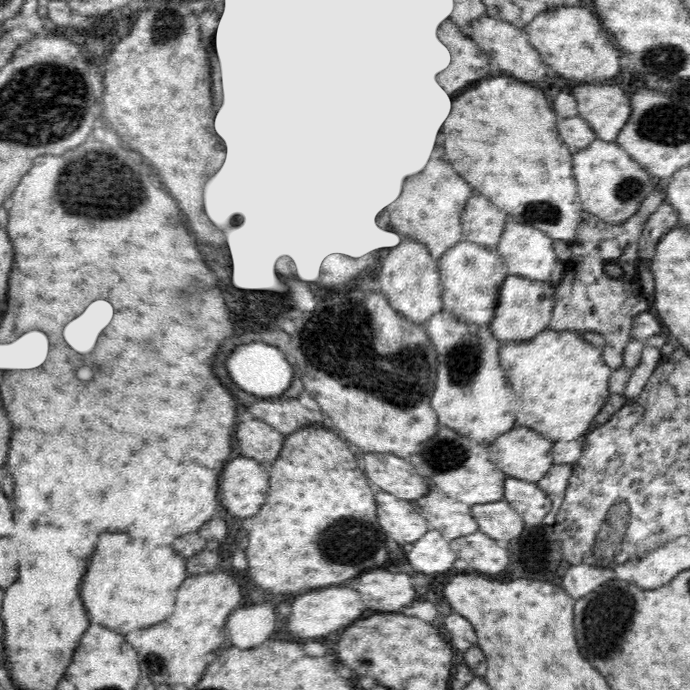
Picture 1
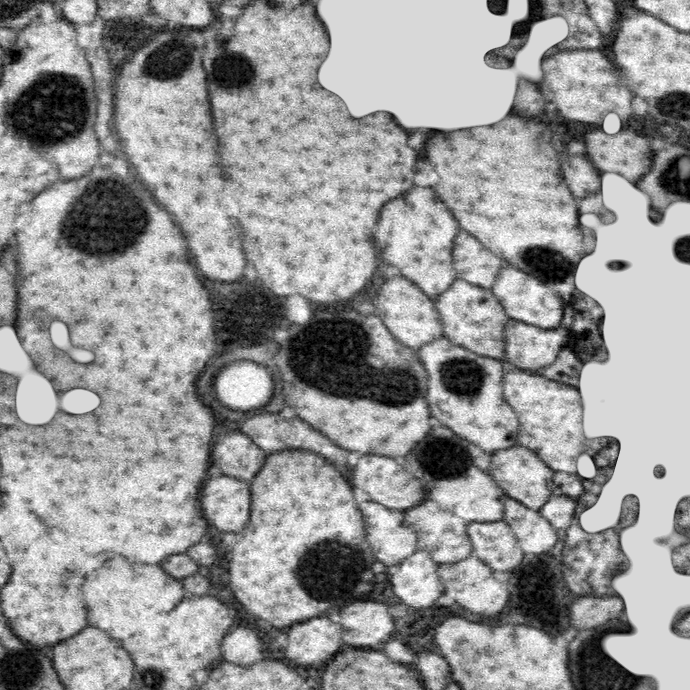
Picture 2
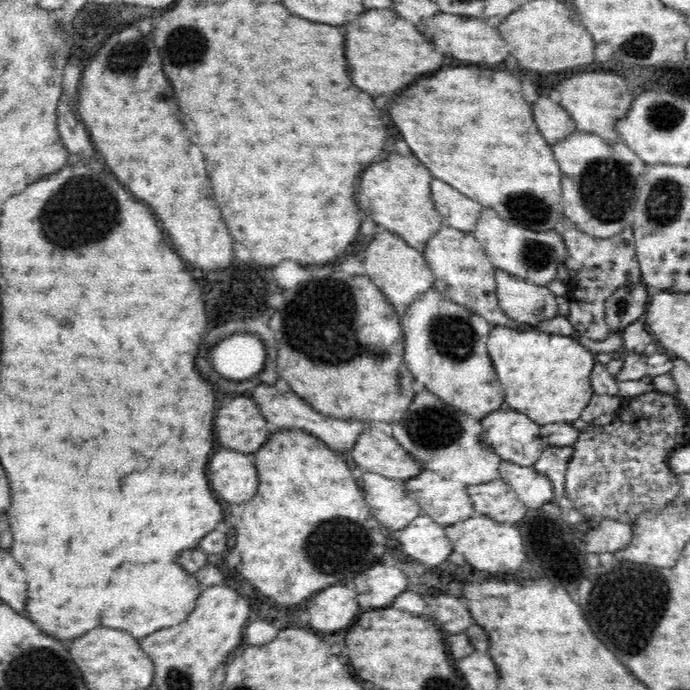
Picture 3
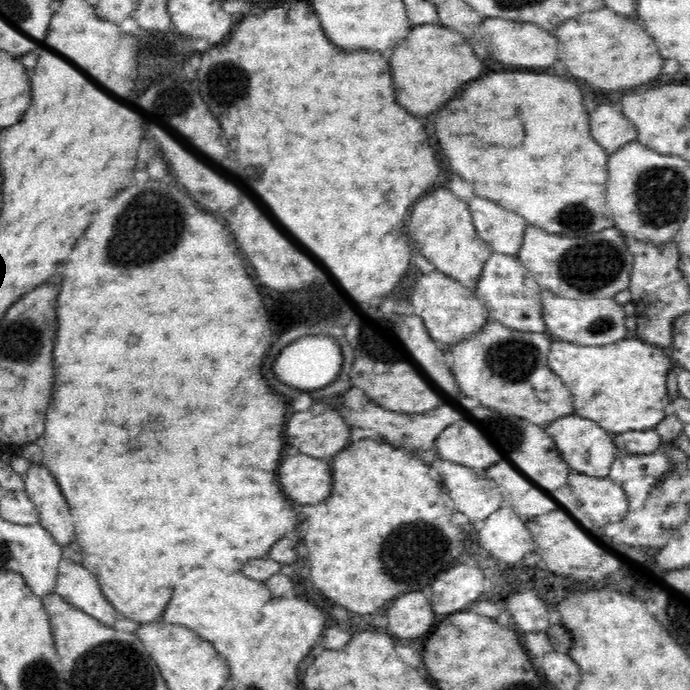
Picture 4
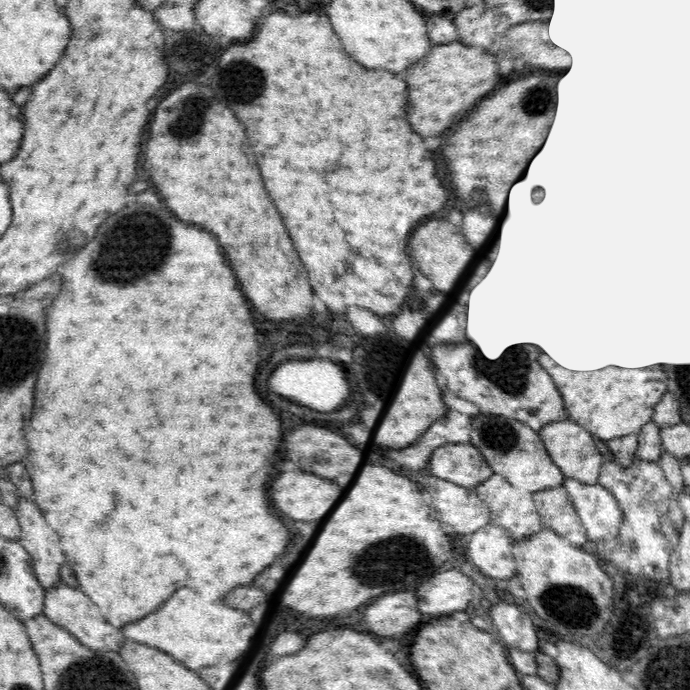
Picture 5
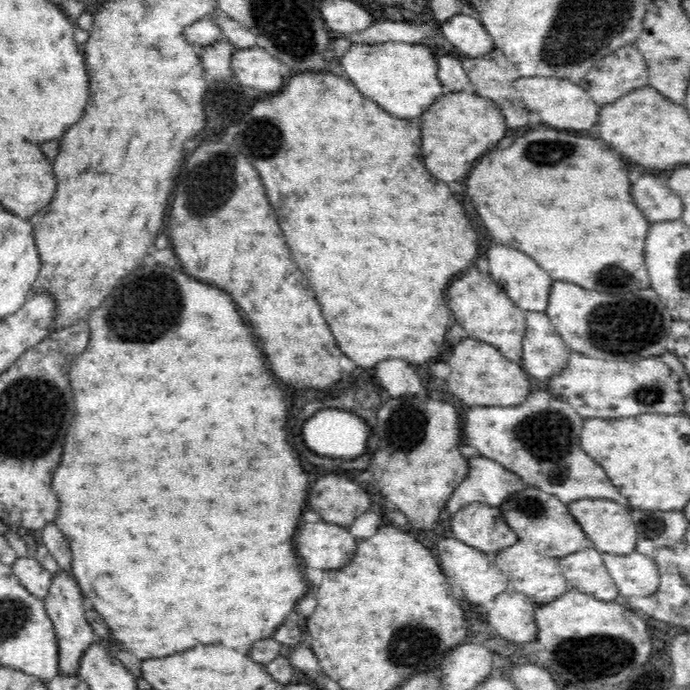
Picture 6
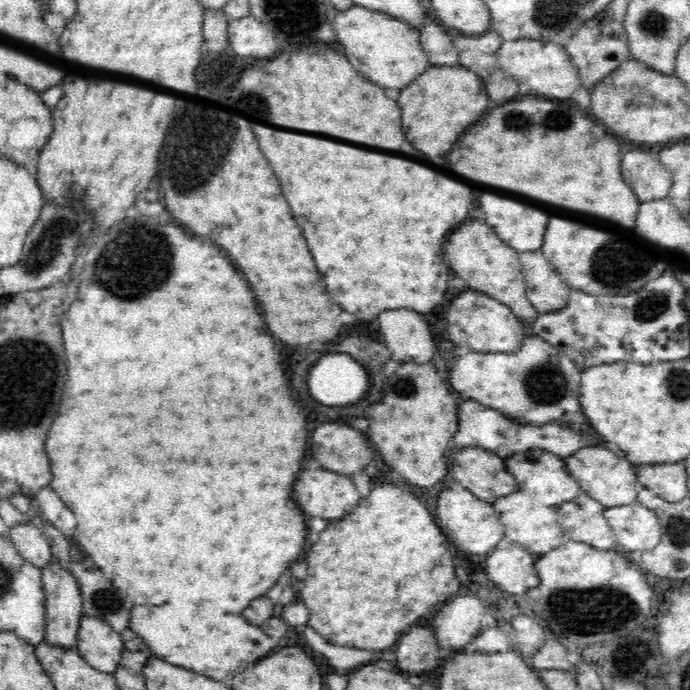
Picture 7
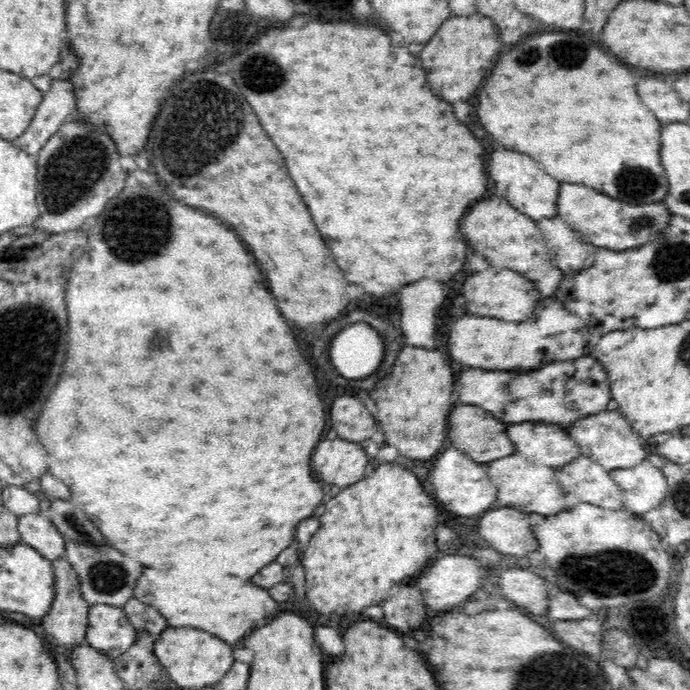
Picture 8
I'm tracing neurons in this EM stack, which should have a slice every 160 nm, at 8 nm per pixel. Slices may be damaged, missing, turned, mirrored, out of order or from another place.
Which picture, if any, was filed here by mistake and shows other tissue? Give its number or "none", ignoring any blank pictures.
none

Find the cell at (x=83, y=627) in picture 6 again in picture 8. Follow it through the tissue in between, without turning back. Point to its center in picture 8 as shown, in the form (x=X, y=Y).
(x=67, y=623)

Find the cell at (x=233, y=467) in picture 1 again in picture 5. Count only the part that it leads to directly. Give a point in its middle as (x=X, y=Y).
(x=306, y=498)

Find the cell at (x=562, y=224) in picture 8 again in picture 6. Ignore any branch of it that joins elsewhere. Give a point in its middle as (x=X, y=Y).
(x=544, y=355)

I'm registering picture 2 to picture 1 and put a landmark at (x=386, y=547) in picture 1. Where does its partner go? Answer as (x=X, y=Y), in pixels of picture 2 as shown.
(x=357, y=564)

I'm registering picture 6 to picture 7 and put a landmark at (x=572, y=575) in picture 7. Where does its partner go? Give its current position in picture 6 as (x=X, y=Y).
(x=588, y=629)

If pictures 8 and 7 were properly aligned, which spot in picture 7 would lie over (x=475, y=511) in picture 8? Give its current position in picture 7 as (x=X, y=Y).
(x=496, y=556)

